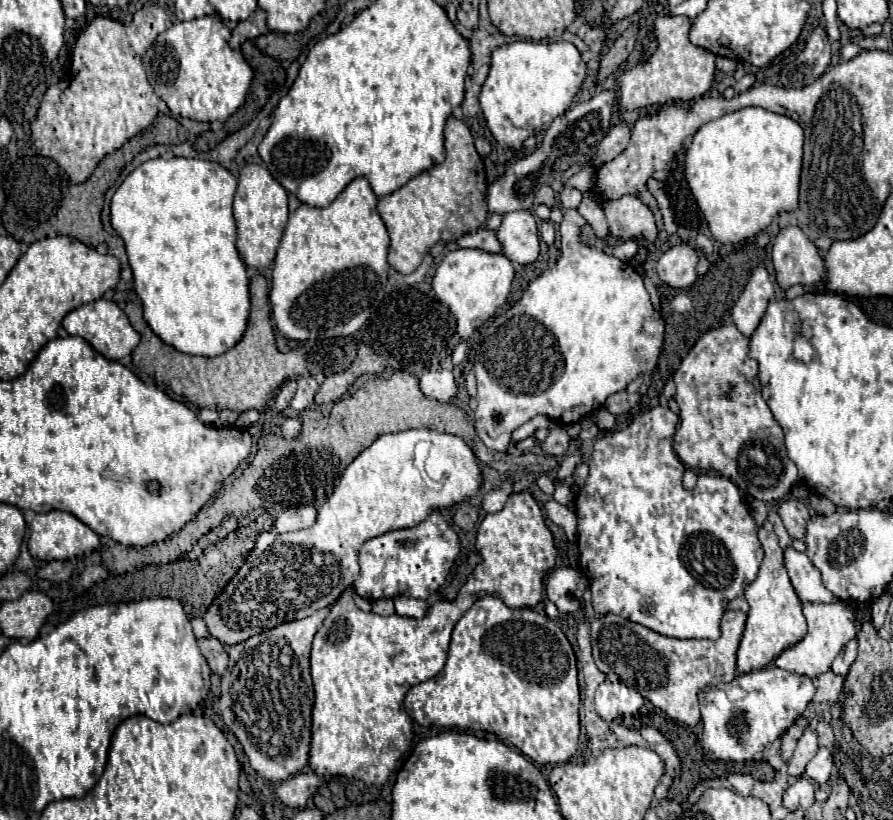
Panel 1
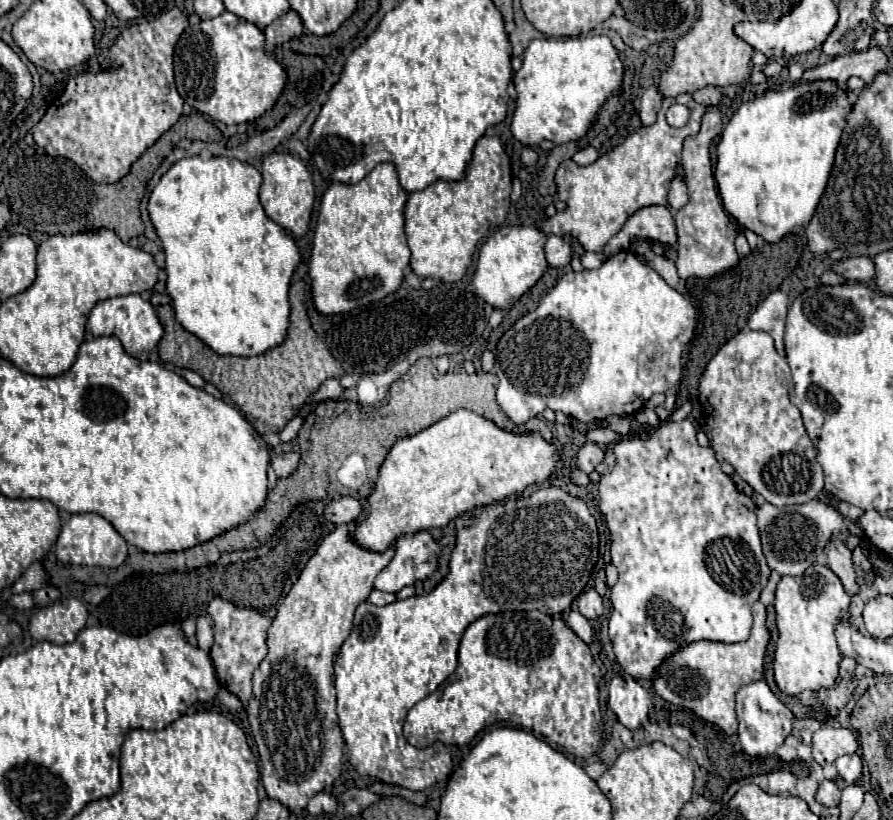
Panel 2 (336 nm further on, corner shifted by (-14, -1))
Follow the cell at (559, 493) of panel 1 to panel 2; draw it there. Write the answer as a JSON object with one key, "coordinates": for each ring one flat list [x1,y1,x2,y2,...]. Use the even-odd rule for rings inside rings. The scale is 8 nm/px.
{"coordinates":[[584,443,578,453,576,453,576,467,582,469,584,473,592,473,594,467,604,459,602,449,596,443]]}

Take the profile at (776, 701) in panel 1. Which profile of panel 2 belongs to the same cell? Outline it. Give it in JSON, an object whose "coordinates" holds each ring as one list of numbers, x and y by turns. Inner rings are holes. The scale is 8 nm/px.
{"coordinates":[[764,679,748,683,736,691,736,715,738,715,738,741,742,751,750,757,772,757,776,749,792,731,792,711,770,691]]}

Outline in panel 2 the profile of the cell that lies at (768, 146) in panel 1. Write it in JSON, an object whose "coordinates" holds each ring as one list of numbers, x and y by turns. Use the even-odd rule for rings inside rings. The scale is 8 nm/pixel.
{"coordinates":[[814,81,780,93,766,91,764,97,740,105,720,135,714,169,724,209,738,225,754,231,766,243,776,243,794,227,808,225,834,163,834,153,846,125,844,117,850,111,848,99,842,85,834,81]]}

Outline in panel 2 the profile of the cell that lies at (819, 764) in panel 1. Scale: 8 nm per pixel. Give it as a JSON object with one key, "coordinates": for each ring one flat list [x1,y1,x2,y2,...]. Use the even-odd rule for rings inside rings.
{"coordinates":[[856,753,854,755,844,755,844,757,840,757,836,761,836,769,838,769,838,775,842,777,842,781,852,785,862,775,862,761,860,761,860,757]]}

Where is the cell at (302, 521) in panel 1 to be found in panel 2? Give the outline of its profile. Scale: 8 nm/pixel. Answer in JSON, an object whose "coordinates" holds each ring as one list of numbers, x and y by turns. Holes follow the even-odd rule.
{"coordinates":[[342,497,338,501,330,501,324,509,324,519,334,523,334,525,344,525,350,523,354,519,358,519,358,515,362,513,362,505,360,501,352,499,352,497]]}

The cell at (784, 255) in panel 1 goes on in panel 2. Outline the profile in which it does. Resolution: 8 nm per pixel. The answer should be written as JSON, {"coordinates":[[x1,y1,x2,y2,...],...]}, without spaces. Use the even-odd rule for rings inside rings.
{"coordinates":[[848,257,832,263,830,271,842,275,846,281,868,283,874,277,874,263,870,257]]}

